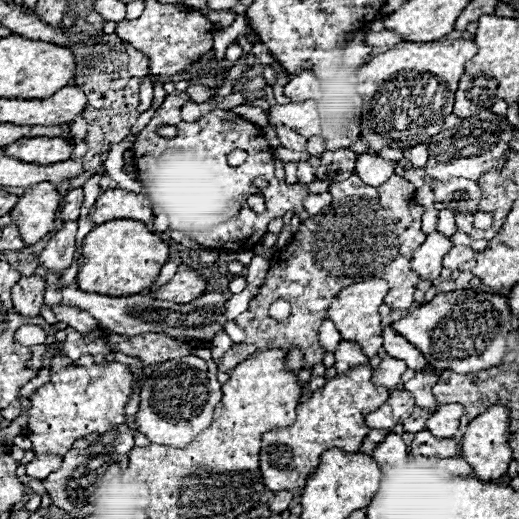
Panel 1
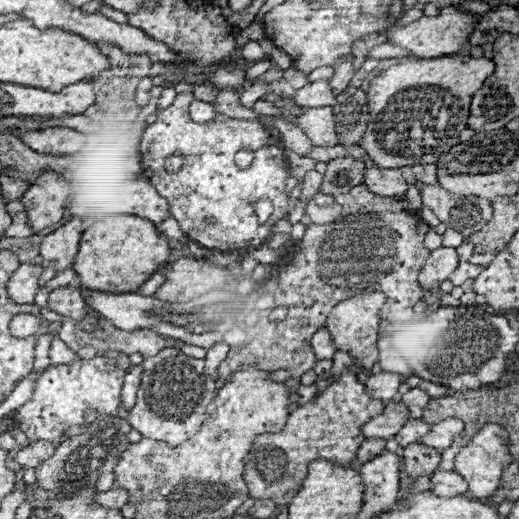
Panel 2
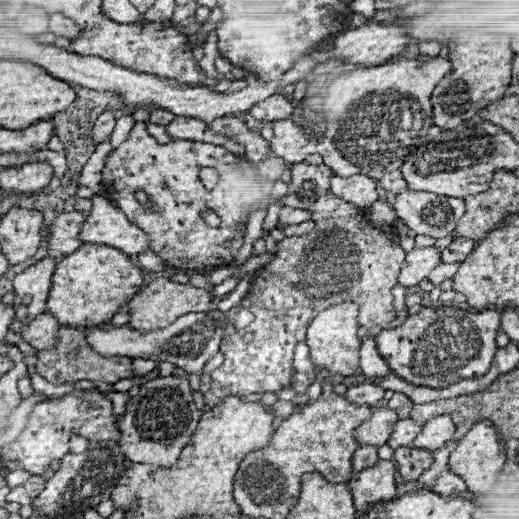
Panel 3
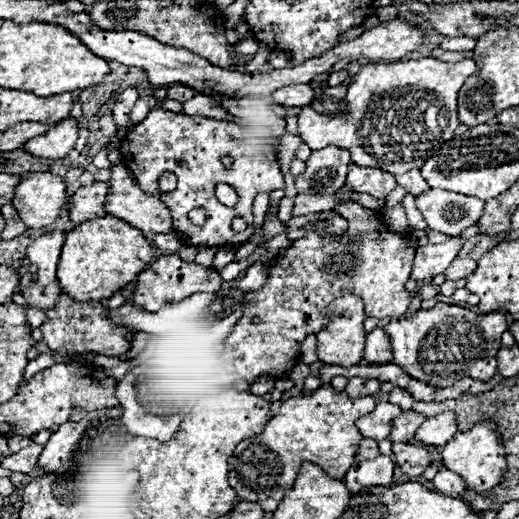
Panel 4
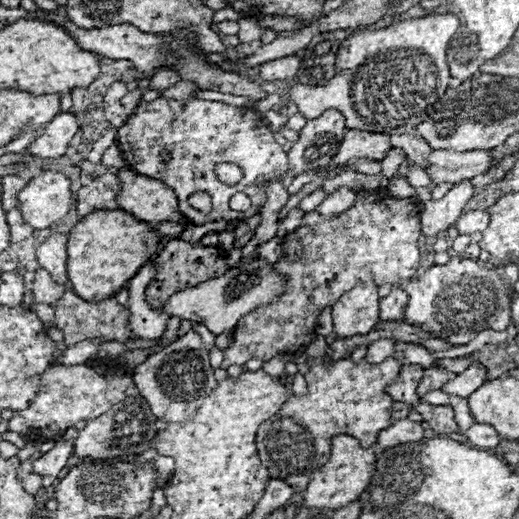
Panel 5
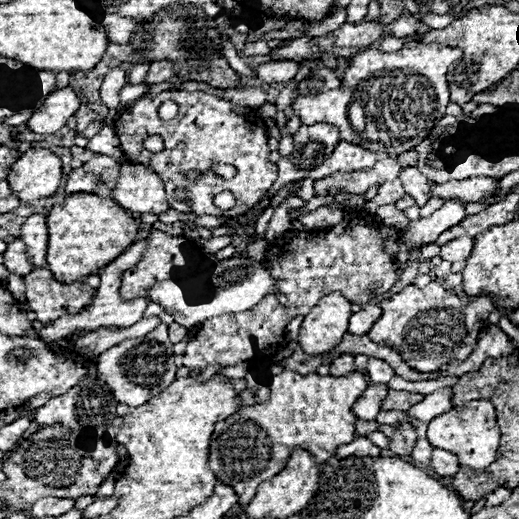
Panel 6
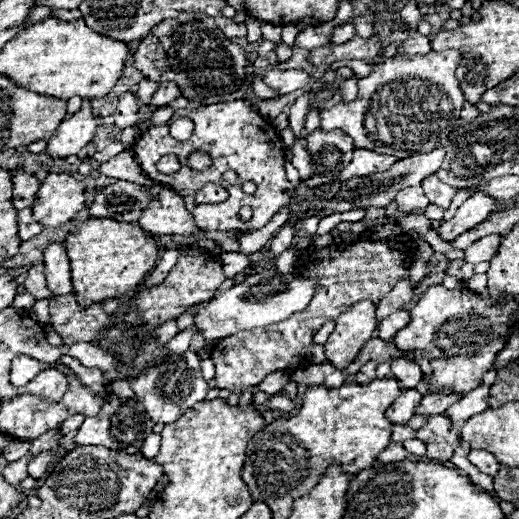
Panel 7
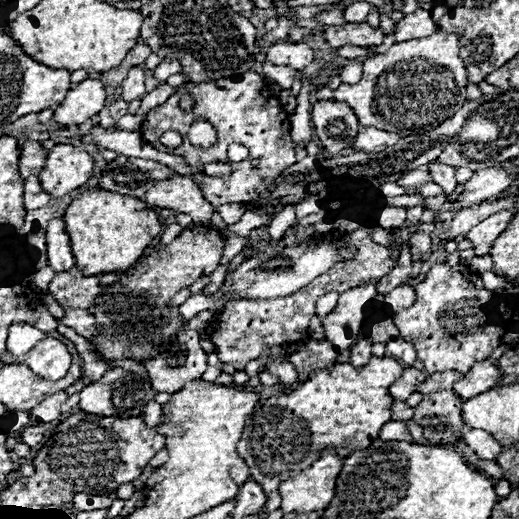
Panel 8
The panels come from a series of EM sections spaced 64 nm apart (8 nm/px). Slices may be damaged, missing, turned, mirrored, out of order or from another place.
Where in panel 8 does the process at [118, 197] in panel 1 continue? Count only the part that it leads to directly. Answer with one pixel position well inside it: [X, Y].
[181, 194]

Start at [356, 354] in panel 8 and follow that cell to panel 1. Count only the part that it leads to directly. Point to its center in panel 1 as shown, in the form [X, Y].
[389, 373]

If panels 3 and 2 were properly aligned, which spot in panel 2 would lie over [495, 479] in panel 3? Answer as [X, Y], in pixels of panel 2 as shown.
[501, 483]

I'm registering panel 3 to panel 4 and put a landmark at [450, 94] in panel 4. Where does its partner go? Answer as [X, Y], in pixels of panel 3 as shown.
[424, 96]

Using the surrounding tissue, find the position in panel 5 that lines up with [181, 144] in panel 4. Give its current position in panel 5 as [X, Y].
[175, 130]

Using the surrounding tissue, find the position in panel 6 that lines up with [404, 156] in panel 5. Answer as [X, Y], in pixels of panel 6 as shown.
[394, 176]

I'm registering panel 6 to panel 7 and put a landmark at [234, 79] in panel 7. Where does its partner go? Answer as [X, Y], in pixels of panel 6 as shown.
[222, 63]

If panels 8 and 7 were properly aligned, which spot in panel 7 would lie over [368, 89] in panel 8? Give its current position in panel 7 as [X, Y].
[362, 110]

